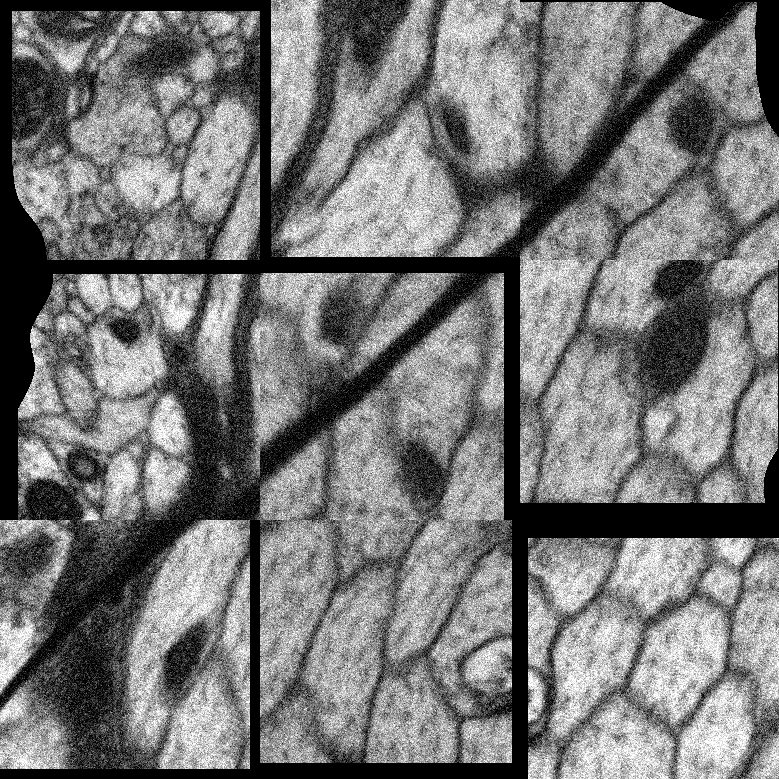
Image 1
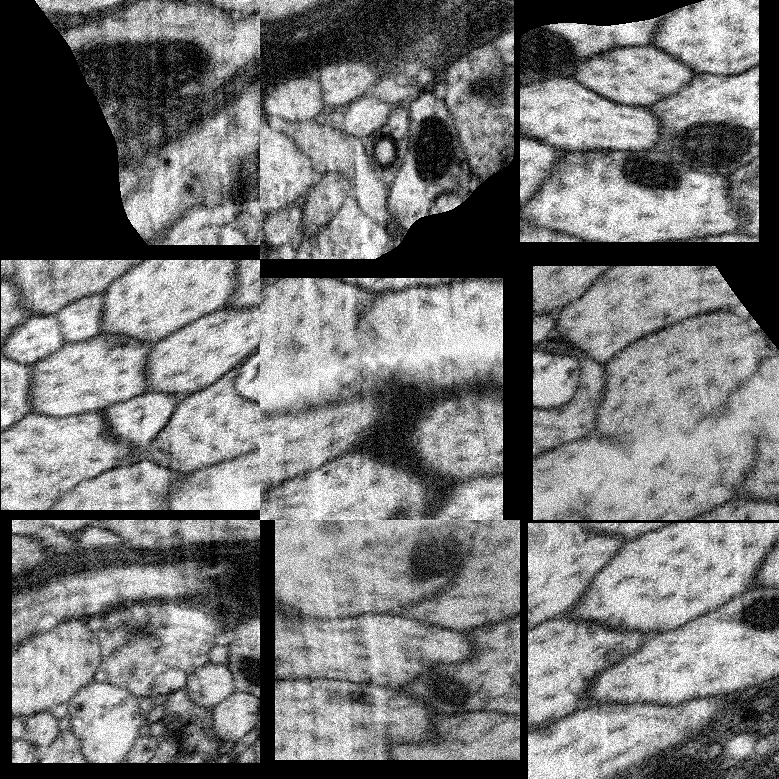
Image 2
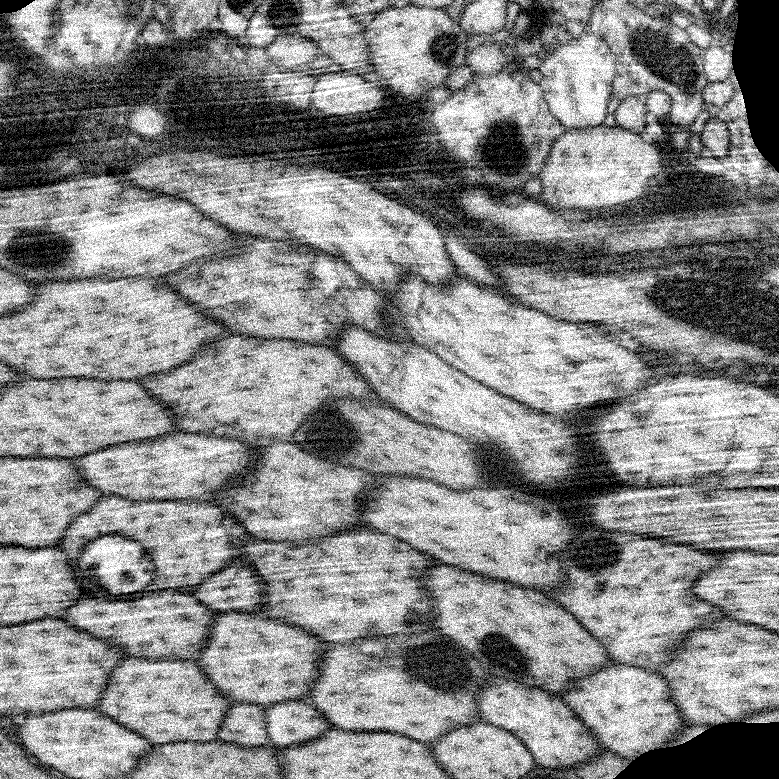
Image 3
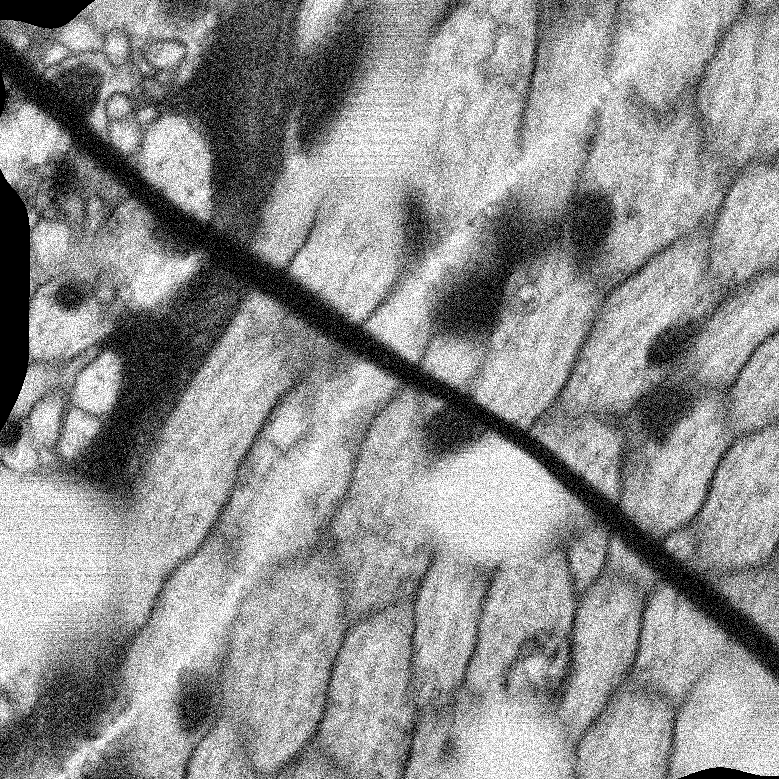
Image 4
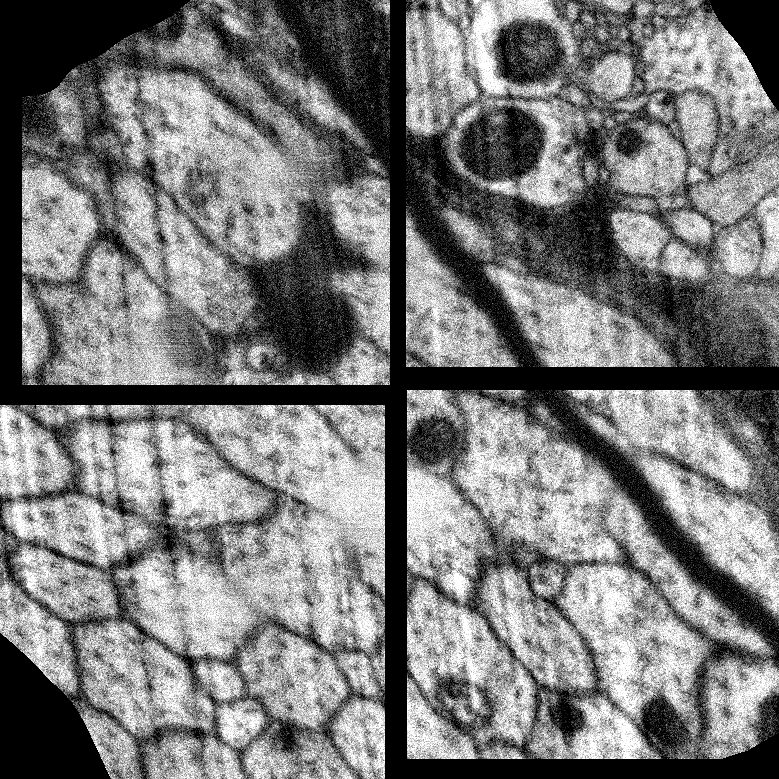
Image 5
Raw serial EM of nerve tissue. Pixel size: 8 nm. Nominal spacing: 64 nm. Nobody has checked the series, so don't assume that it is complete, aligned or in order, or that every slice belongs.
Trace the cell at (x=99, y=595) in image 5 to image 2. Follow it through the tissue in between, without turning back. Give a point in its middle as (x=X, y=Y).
(x=639, y=76)

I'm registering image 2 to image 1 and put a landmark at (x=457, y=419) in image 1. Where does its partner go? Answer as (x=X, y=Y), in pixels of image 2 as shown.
(x=360, y=557)

